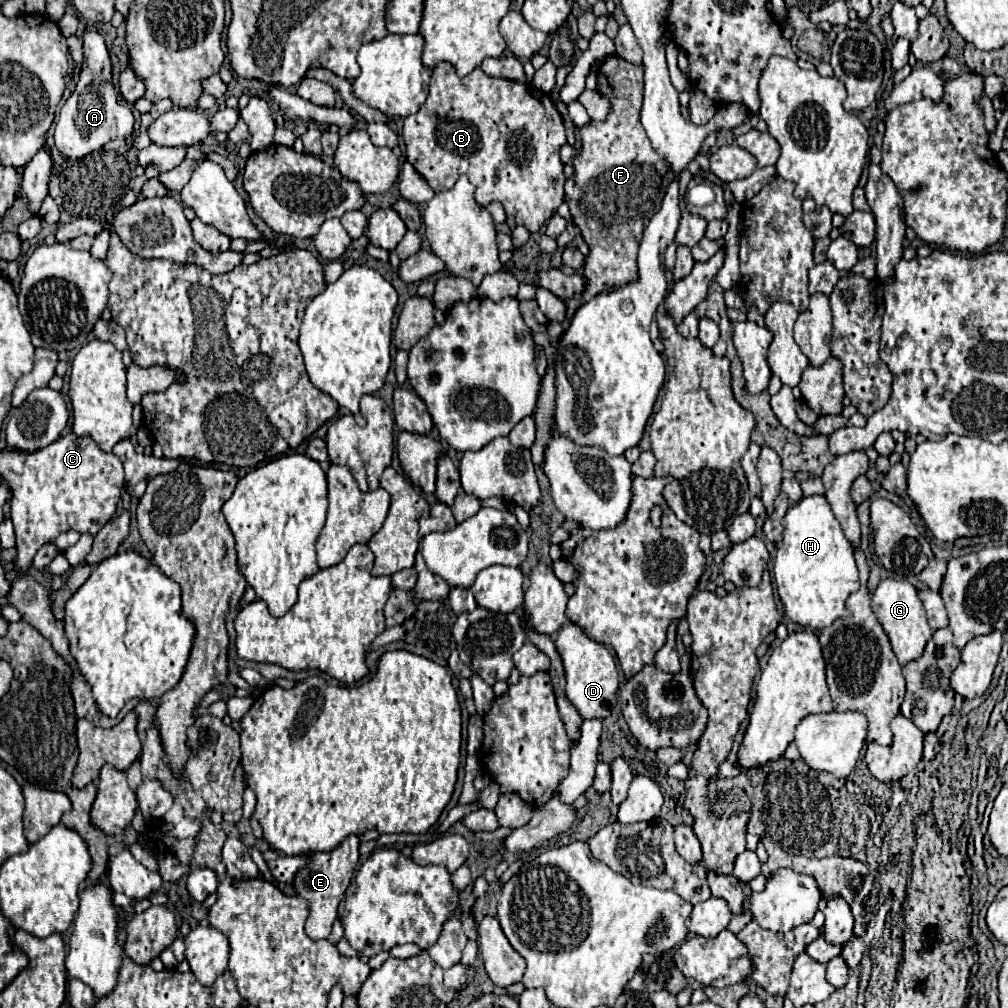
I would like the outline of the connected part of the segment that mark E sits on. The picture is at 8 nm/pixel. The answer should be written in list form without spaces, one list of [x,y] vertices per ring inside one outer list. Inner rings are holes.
[[[351,834],[335,850],[309,852],[307,864],[297,870],[291,884],[297,890],[297,896],[307,900],[307,904],[309,904],[309,918],[305,922],[305,932],[311,940],[327,940],[329,938],[331,926],[337,920],[337,906],[343,900],[343,894],[353,878],[353,870],[359,862],[359,844],[361,844],[359,836]]]

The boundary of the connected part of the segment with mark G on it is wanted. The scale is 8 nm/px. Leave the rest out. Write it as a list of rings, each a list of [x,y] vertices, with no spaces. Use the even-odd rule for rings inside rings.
[[[881,580],[877,590],[873,592],[873,604],[871,604],[877,620],[881,622],[885,634],[889,636],[891,648],[899,660],[901,666],[905,666],[911,660],[917,660],[923,650],[927,640],[933,636],[933,630],[927,624],[925,618],[925,608],[917,596],[917,590],[907,582],[907,580]]]

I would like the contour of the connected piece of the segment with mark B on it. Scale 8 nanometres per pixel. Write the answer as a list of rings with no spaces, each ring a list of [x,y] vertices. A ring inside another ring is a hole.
[[[441,62],[433,70],[431,90],[425,104],[417,114],[405,118],[403,138],[407,144],[407,160],[427,180],[433,192],[453,188],[457,176],[467,174],[477,190],[475,200],[481,206],[499,202],[505,214],[513,216],[515,222],[525,226],[531,234],[539,232],[563,202],[565,174],[559,150],[567,142],[567,134],[555,102],[535,86],[505,78],[491,78],[481,68],[475,68],[467,76],[457,76],[449,62]]]

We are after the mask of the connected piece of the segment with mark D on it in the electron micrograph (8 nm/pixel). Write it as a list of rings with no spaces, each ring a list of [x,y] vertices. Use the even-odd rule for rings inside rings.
[[[565,624],[555,638],[555,646],[557,652],[563,660],[565,666],[565,678],[567,678],[567,688],[565,694],[569,698],[569,702],[577,708],[577,712],[585,718],[585,720],[605,720],[611,714],[611,708],[617,702],[617,666],[615,666],[615,658],[609,654],[609,650],[591,640],[583,628],[579,628],[577,624]]]

